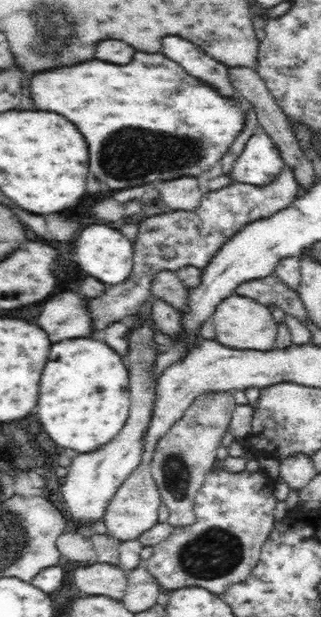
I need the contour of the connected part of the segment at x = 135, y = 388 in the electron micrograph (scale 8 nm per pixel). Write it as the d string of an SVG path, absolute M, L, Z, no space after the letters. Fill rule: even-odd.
M146 320L130 329L130 352L125 361L129 369L131 389L131 412L118 434L110 444L96 450L95 453L73 456L72 464L67 468L66 482L60 488L66 510L70 518L78 524L100 522L102 516L107 518L107 510L116 490L132 475L132 470L140 465L145 450L145 437L150 418L152 418L152 402L156 400L156 381L154 381L154 364L156 362L156 342L154 341L154 321Z

